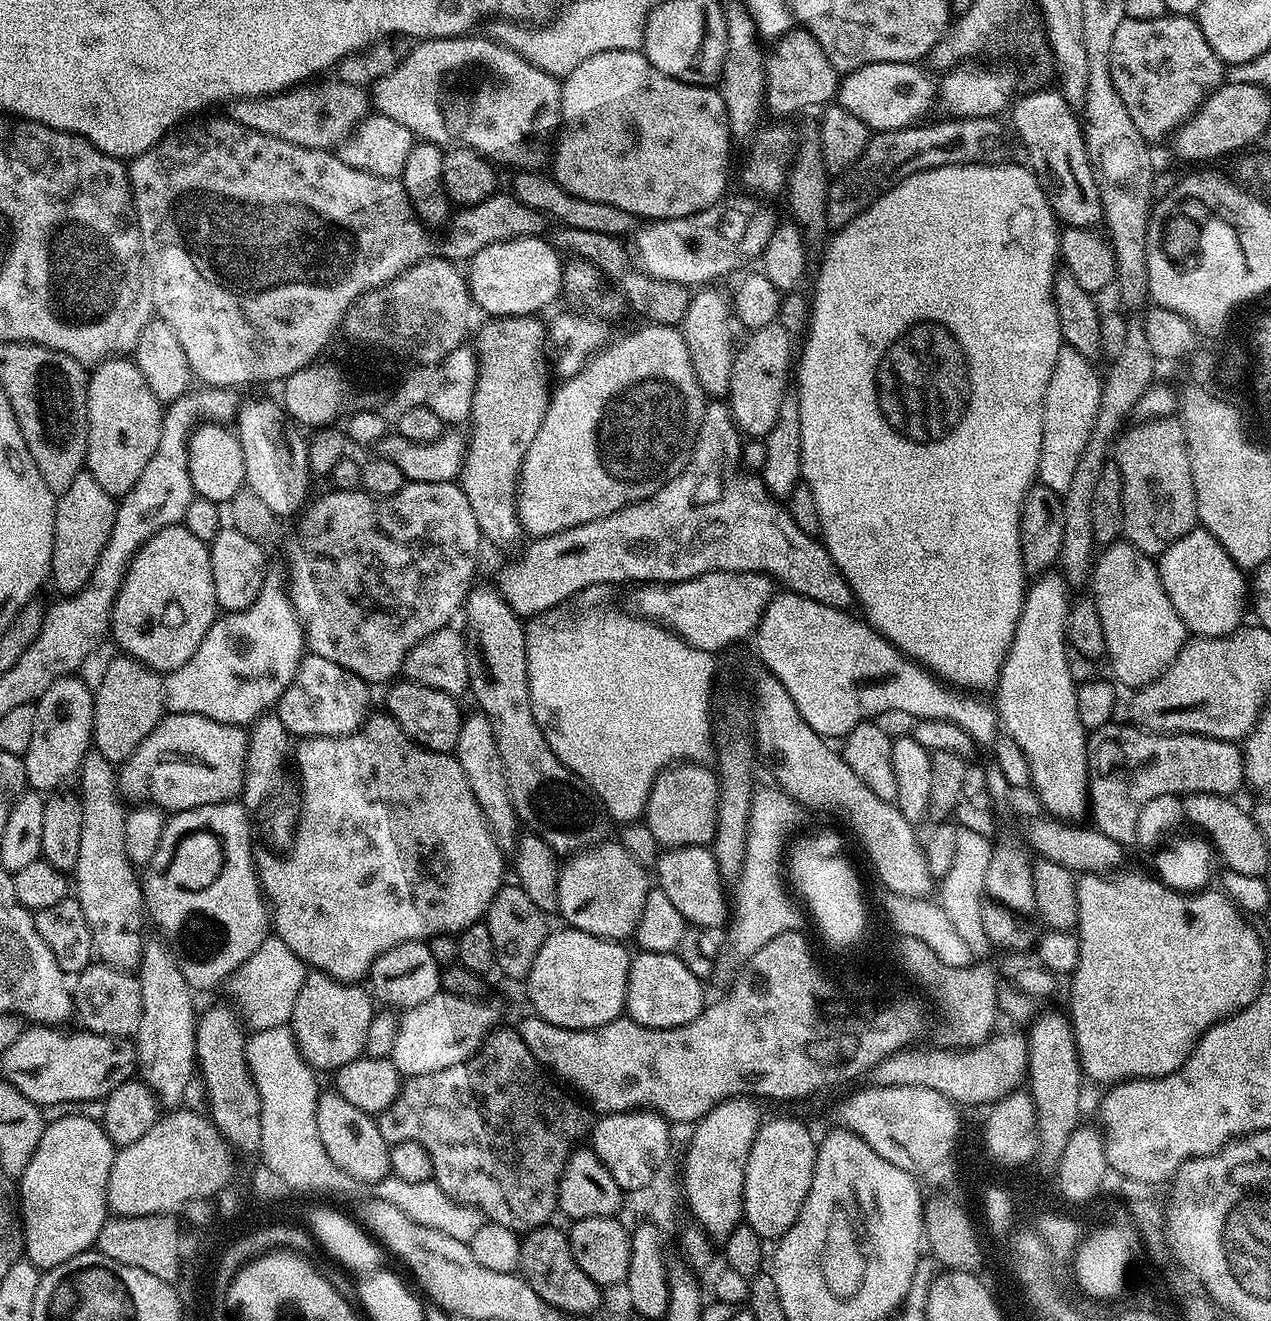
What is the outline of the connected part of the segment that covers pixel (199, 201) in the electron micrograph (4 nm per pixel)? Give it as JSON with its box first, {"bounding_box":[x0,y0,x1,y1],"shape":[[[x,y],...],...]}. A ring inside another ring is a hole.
{"bounding_box":[127,118,434,390],"shape":[[[231,118],[223,119],[197,119],[177,127],[163,136],[153,148],[135,157],[127,169],[136,225],[140,227],[140,243],[144,245],[146,268],[150,273],[155,315],[166,322],[170,330],[174,330],[178,343],[186,353],[186,362],[190,362],[192,375],[201,385],[241,390],[247,384],[260,384],[263,380],[283,382],[290,374],[307,368],[331,342],[332,335],[341,331],[344,316],[363,292],[390,282],[419,260],[427,260],[433,255],[434,248],[428,237],[429,229],[412,209],[410,198],[399,179],[391,180],[366,170],[354,170],[354,166],[346,166],[335,151],[303,148],[294,142],[250,130]]]}

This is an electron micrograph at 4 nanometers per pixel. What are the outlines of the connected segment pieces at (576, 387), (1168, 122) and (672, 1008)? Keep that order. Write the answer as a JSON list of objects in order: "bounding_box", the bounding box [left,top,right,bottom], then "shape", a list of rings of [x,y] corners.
[{"bounding_box":[516,323,706,538],"shape":[[[645,323],[640,327],[644,328],[622,337],[617,344],[616,341],[609,343],[608,347],[603,348],[585,368],[563,381],[557,392],[555,389],[551,393],[546,418],[542,418],[542,426],[534,442],[530,442],[530,450],[526,450],[526,458],[520,467],[520,482],[516,485],[518,518],[529,537],[539,538],[558,534],[562,530],[570,530],[574,526],[582,526],[586,522],[594,522],[598,518],[614,514],[634,502],[649,500],[654,493],[662,490],[662,486],[666,486],[666,482],[673,480],[688,465],[688,459],[694,450],[696,435],[702,426],[706,397],[698,382],[698,374],[694,374],[694,362],[690,362],[690,350],[686,350],[686,338],[683,331],[674,324]]]},{"bounding_box":[1110,14,1226,142],"shape":[[[1165,14],[1162,18],[1126,18],[1114,33],[1110,49],[1110,78],[1138,134],[1142,134],[1142,138],[1149,142],[1167,141],[1176,129],[1182,127],[1199,110],[1201,104],[1212,95],[1212,91],[1225,83],[1226,65],[1218,58],[1218,54],[1214,54],[1214,50],[1210,50],[1206,34],[1202,34],[1192,16]]]},{"bounding_box":[624,951,706,1028],"shape":[[[637,951],[628,966],[628,985],[624,999],[627,1019],[647,1028],[673,1028],[694,1022],[694,1018],[698,1018],[698,1014],[706,1007],[704,988],[705,985],[694,978],[686,966],[682,966],[675,954]]]}]

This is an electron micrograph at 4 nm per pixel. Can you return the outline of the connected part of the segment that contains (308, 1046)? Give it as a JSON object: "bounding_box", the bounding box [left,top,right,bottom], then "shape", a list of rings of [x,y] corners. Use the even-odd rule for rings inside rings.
{"bounding_box":[290,970,374,1074],"shape":[[[319,970],[309,971],[302,982],[290,1027],[302,1058],[314,1070],[332,1074],[337,1068],[346,1066],[346,1062],[354,1062],[364,1055],[366,1029],[374,1015],[374,997],[367,987],[360,987],[364,986],[343,984]]]}

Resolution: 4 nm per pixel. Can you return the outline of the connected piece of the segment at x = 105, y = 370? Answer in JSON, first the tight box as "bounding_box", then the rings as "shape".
{"bounding_box":[86,358,164,498],"shape":[[[113,358],[104,360],[91,369],[88,378],[88,459],[86,470],[113,498],[125,496],[132,489],[134,482],[142,475],[146,462],[158,450],[158,438],[162,438],[162,422],[164,408],[154,394],[150,394],[150,386],[146,386],[146,378],[142,378],[142,370],[138,370],[135,359]]]}

